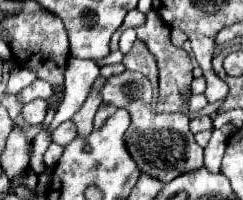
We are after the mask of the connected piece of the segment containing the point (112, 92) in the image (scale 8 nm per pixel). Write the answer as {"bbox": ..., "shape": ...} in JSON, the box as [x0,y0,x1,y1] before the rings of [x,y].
{"bbox":[100,70,204,184],"shape":[[[130,70],[118,76],[110,76],[106,84],[102,86],[100,96],[104,104],[126,108],[130,112],[132,128],[128,132],[128,150],[132,152],[132,158],[136,160],[138,168],[144,174],[154,176],[156,180],[162,180],[162,184],[168,184],[176,176],[204,166],[204,150],[196,144],[194,134],[188,128],[190,116],[184,112],[156,114],[150,106],[152,94],[150,94],[150,82],[146,76],[142,76],[140,72],[130,72]]]}

